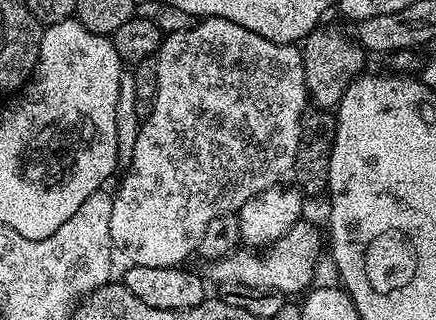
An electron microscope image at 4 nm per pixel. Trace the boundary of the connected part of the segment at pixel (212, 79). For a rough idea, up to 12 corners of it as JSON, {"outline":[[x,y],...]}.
{"outline":[[171,32],[110,242],[177,268],[294,170],[302,53]]}

